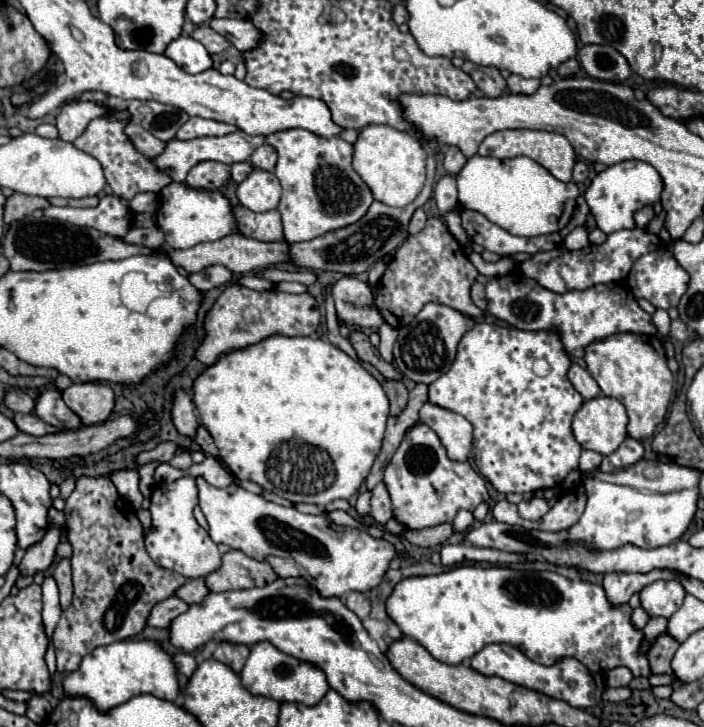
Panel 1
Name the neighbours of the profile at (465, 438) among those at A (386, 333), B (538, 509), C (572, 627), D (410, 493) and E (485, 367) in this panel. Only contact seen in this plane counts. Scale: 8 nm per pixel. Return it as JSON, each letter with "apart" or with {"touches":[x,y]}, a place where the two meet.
{"A":"apart","B":"apart","C":"apart","D":{"touches":[442,443]},"E":{"touches":[462,416]}}

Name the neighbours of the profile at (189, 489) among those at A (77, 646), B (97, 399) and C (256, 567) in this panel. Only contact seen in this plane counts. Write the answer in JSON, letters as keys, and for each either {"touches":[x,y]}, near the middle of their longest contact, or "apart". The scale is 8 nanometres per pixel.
{"A":{"touches":[159,564]},"B":"apart","C":{"touches":[217,568]}}

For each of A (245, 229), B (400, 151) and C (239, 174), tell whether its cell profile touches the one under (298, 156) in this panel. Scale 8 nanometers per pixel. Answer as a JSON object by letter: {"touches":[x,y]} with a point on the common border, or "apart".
{"A":{"touches":[281,223]},"B":{"touches":[360,175]},"C":"apart"}

